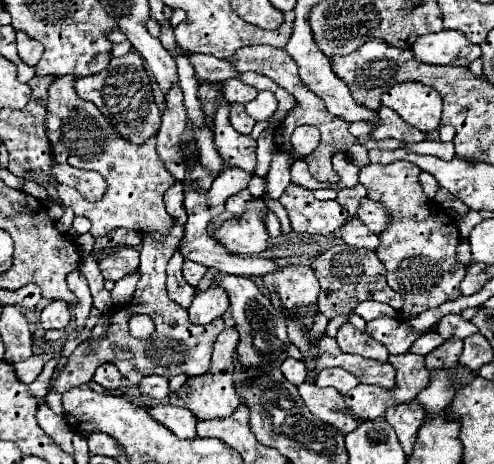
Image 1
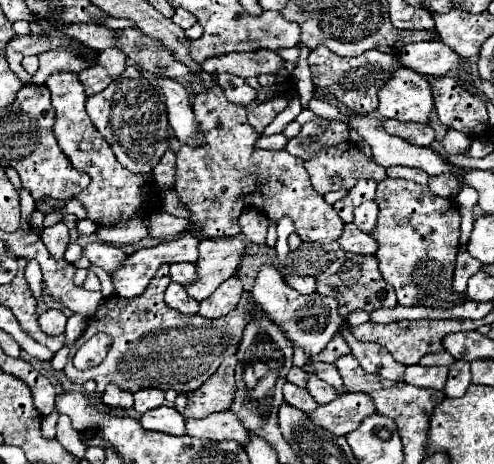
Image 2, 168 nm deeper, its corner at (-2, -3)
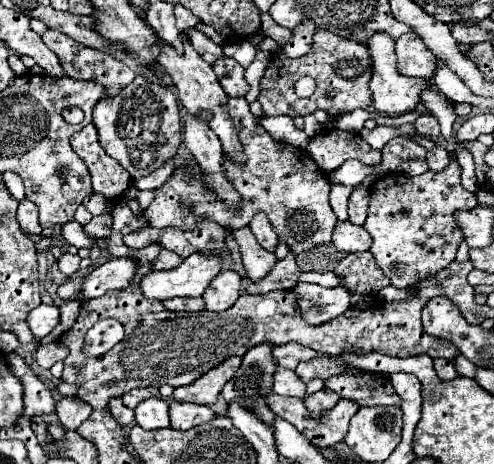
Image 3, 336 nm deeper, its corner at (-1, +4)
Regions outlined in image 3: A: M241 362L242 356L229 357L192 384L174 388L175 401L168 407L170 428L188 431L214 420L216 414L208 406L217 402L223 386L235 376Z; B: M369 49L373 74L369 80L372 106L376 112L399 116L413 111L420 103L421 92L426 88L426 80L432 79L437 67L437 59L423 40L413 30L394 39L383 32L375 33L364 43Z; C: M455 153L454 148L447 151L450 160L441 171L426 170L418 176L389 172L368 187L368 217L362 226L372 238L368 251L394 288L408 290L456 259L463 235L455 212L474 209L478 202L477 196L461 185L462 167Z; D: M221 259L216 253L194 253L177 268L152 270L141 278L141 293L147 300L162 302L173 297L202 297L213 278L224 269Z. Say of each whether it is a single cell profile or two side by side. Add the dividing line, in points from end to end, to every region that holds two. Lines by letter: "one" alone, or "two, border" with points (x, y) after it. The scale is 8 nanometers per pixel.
A: two, border (175, 400), (205, 404), (207, 406)
B: two, border (396, 39), (394, 42), (396, 68), (405, 76), (418, 76), (426, 79)
C: one
D: one

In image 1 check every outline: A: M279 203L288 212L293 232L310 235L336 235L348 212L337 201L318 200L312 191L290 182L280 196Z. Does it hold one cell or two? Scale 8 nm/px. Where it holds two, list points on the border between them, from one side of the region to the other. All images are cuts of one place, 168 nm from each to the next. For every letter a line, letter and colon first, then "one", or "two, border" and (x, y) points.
A: one

